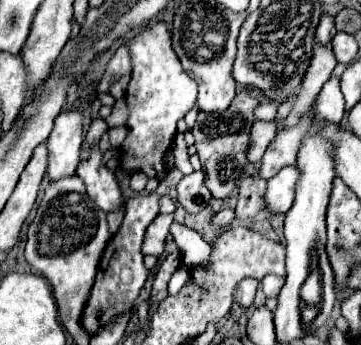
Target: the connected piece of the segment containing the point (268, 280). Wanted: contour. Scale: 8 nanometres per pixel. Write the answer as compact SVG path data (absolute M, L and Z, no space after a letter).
M266 276L262 282L262 290L264 290L264 294L266 294L266 298L274 298L274 296L278 296L278 292L280 292L280 288L282 288L282 284L284 284L284 278L278 278L278 276Z

